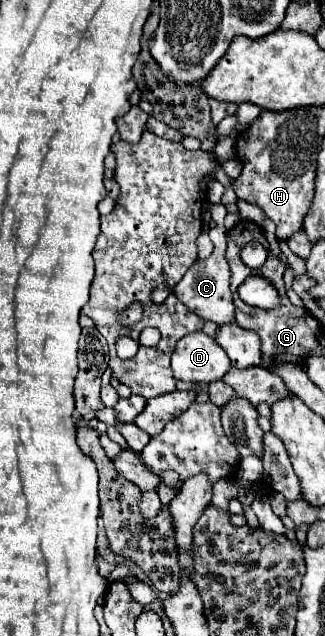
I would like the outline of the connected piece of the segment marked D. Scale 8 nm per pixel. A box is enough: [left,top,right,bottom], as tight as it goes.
[172,331,230,383]

